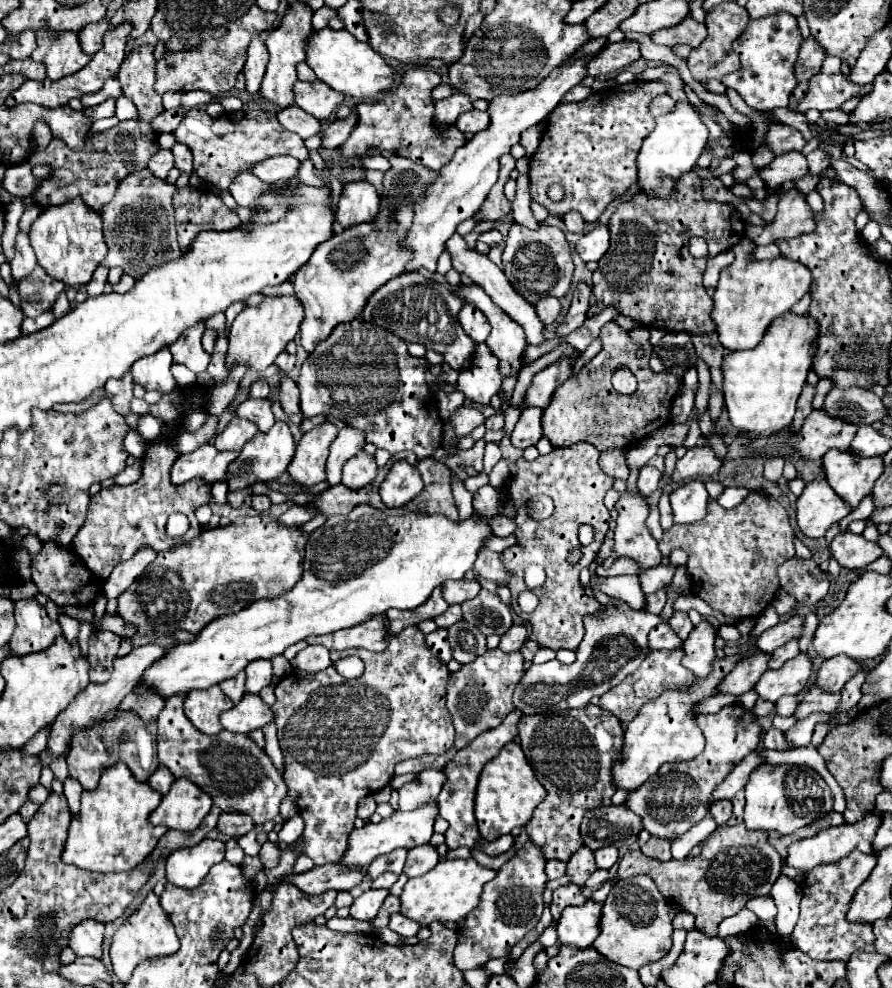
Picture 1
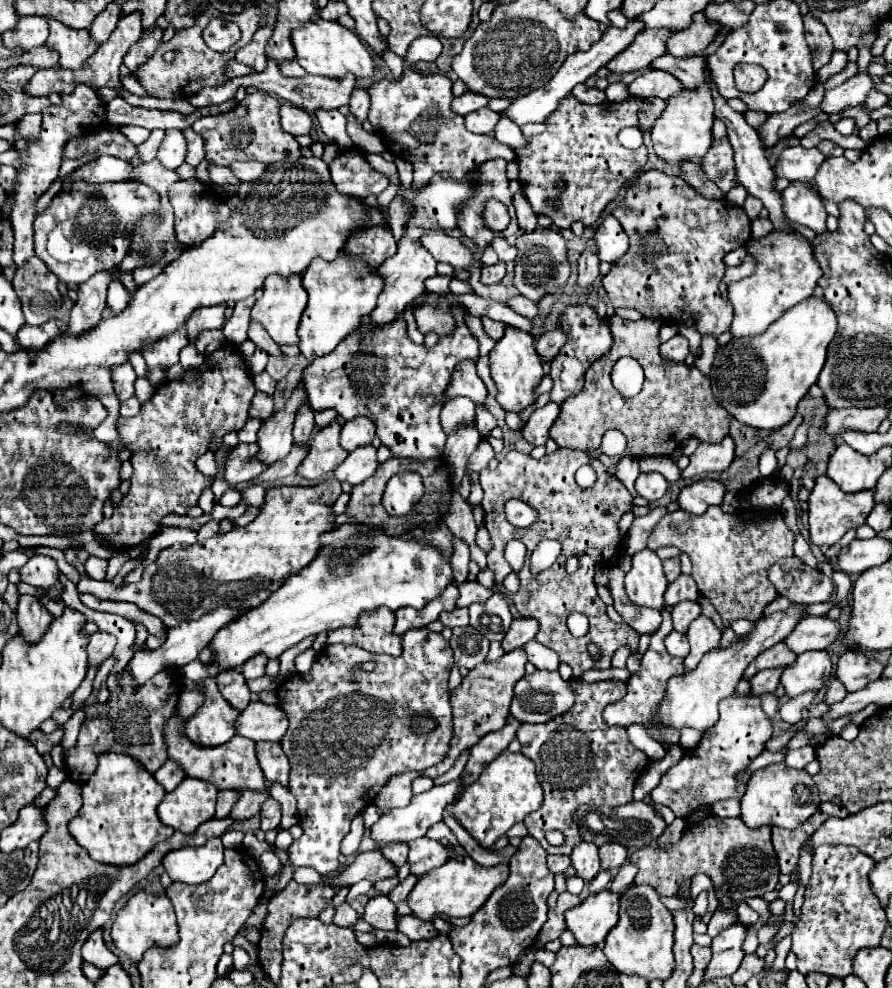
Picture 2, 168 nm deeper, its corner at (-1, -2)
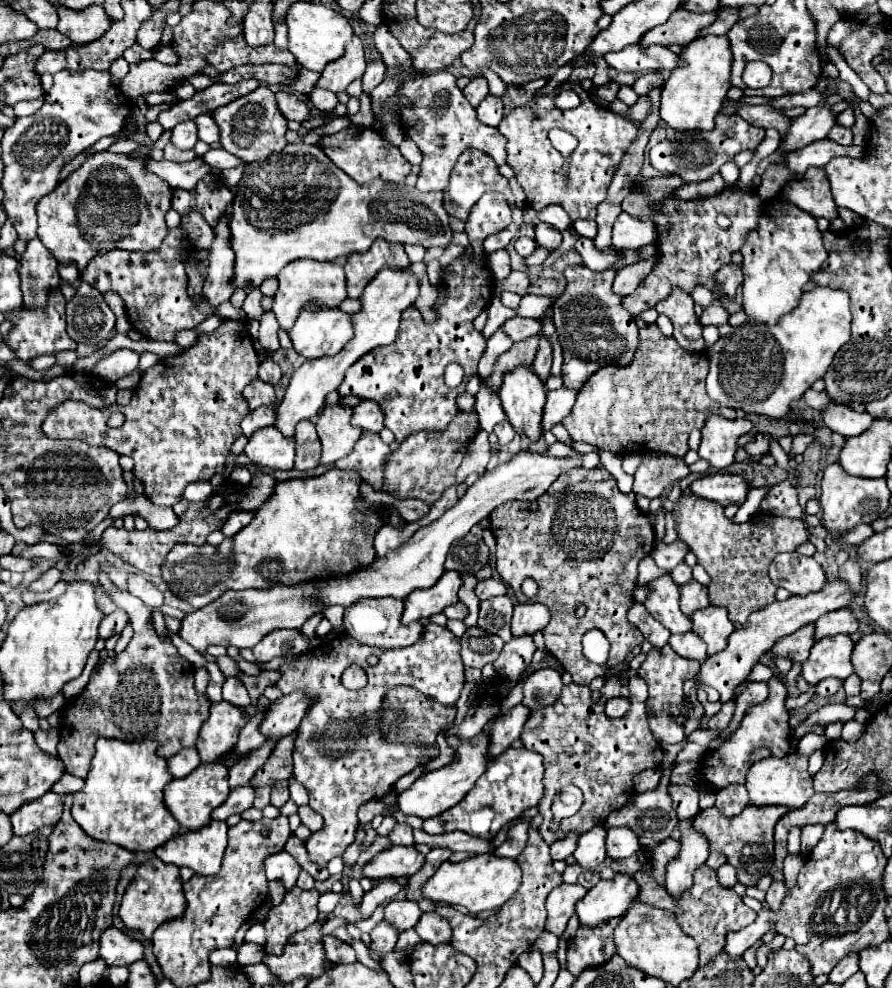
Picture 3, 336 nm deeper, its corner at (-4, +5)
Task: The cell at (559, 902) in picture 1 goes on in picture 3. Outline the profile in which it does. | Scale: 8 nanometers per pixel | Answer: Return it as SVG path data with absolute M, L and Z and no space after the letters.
M561 884L547 898L547 922L545 930L561 936L569 918L575 914L575 904L587 894L581 884Z

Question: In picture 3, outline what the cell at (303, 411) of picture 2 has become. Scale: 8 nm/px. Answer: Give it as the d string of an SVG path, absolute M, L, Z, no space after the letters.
M299 422L295 430L295 442L297 442L297 458L295 468L297 470L313 470L319 466L321 458L321 442L315 432L313 422Z

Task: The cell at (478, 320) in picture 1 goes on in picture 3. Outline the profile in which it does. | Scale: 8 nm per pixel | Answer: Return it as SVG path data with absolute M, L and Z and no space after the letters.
M511 318L503 324L503 330L515 340L525 340L529 336L537 336L541 332L541 320L533 320L533 318Z

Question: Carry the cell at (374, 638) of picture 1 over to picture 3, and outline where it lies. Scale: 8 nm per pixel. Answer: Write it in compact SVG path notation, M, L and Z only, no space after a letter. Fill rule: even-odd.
M365 598L359 600L355 604L351 604L349 608L345 608L343 614L343 626L345 626L345 634L349 634L351 638L359 640L361 644L367 646L377 646L377 638L379 638L379 648L403 648L403 646L411 646L413 642L417 642L423 634L423 624L421 622L413 622L409 626L401 624L401 612L403 612L403 600L397 598ZM385 638L393 638L397 640L401 646L385 646L381 640Z

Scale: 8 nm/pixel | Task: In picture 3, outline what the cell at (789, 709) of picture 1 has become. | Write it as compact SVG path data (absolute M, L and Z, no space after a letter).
M829 678L829 680L819 682L815 688L817 688L817 694L819 694L819 696L833 696L841 686L843 686L841 680L837 680L837 678Z

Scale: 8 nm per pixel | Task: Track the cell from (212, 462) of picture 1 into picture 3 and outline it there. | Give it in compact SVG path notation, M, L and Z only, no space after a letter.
M275 426L257 430L247 442L247 456L273 470L291 470L295 466L295 440L281 436Z

